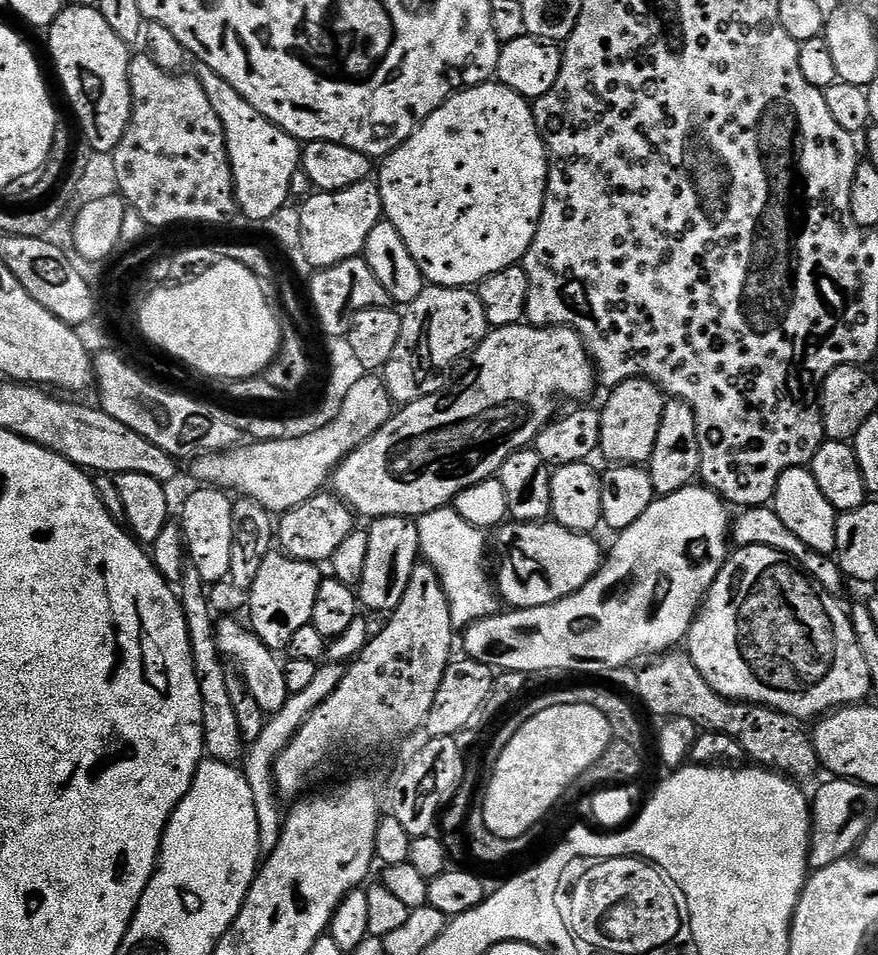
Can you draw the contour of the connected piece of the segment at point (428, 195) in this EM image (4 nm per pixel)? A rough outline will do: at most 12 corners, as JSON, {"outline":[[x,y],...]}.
{"outline":[[453,91],[378,168],[425,281],[528,253],[548,188],[532,104]]}

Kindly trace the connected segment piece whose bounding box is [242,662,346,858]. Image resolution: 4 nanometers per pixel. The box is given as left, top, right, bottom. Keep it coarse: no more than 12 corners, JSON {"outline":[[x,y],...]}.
{"outline":[[321,663],[247,745],[242,771],[258,814],[261,857],[286,815],[274,762],[302,722],[338,690],[343,663]]}

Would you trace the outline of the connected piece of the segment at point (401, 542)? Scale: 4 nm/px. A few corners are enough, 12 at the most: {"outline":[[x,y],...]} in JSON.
{"outline":[[377,516],[367,529],[358,600],[390,614],[421,559],[416,520]]}

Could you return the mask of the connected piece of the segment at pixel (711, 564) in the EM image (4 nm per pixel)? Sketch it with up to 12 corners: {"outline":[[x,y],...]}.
{"outline":[[689,486],[586,586],[462,632],[500,672],[604,672],[687,637],[730,555]]}

